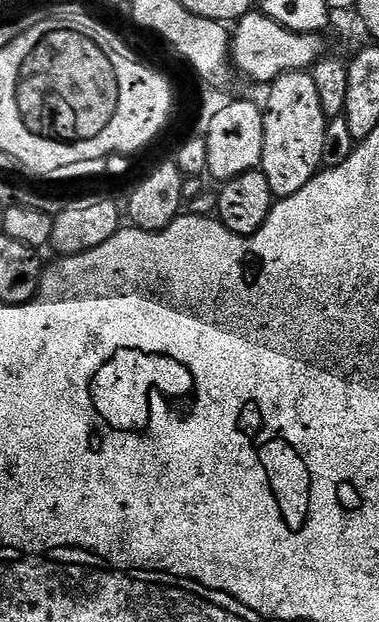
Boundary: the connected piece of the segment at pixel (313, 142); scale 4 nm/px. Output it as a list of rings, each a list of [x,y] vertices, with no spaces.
[[[311,72],[283,73],[267,89],[268,98],[262,101],[264,134],[259,169],[270,183],[273,198],[279,199],[294,195],[321,172],[324,163],[322,142],[329,117],[322,111],[318,87],[314,87]]]

